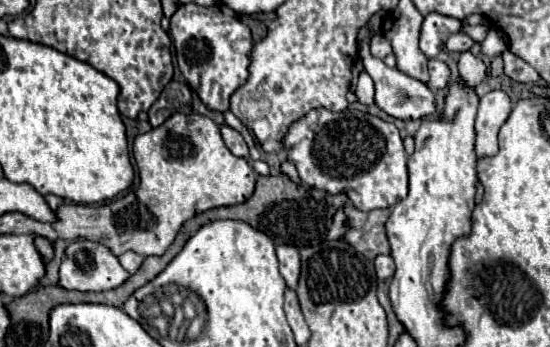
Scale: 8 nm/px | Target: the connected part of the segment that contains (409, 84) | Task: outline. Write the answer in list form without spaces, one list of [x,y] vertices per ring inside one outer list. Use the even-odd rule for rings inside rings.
[[[360,41],[358,45],[358,55],[362,57],[362,63],[364,63],[364,69],[366,73],[372,77],[374,81],[374,87],[376,87],[376,105],[388,113],[390,117],[396,117],[396,119],[402,119],[402,121],[410,121],[410,119],[422,119],[426,115],[432,115],[434,113],[434,91],[426,85],[426,83],[418,83],[418,79],[410,79],[408,75],[402,75],[402,71],[398,69],[390,69],[386,67],[380,59],[372,57],[370,55],[370,49],[368,49],[368,41]]]

